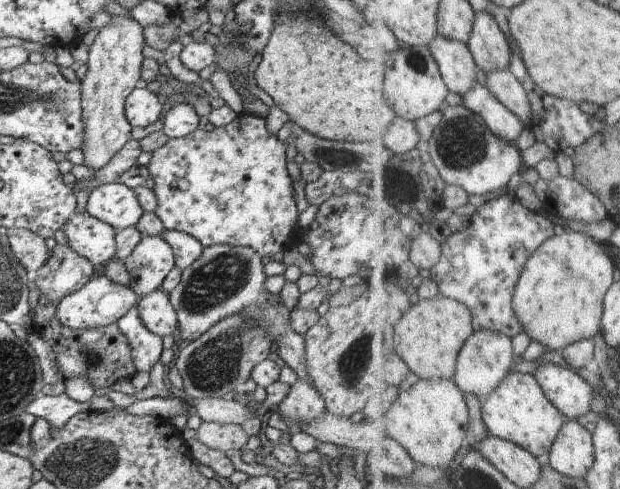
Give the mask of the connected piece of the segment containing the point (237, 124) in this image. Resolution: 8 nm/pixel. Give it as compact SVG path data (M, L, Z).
M244 112L213 131L197 129L182 138L169 138L165 145L152 153L148 168L157 200L154 212L165 230L188 233L203 248L213 244L247 246L265 259L284 251L285 245L291 243L299 212L293 199L292 179L287 172L286 144L267 129L265 120Z

